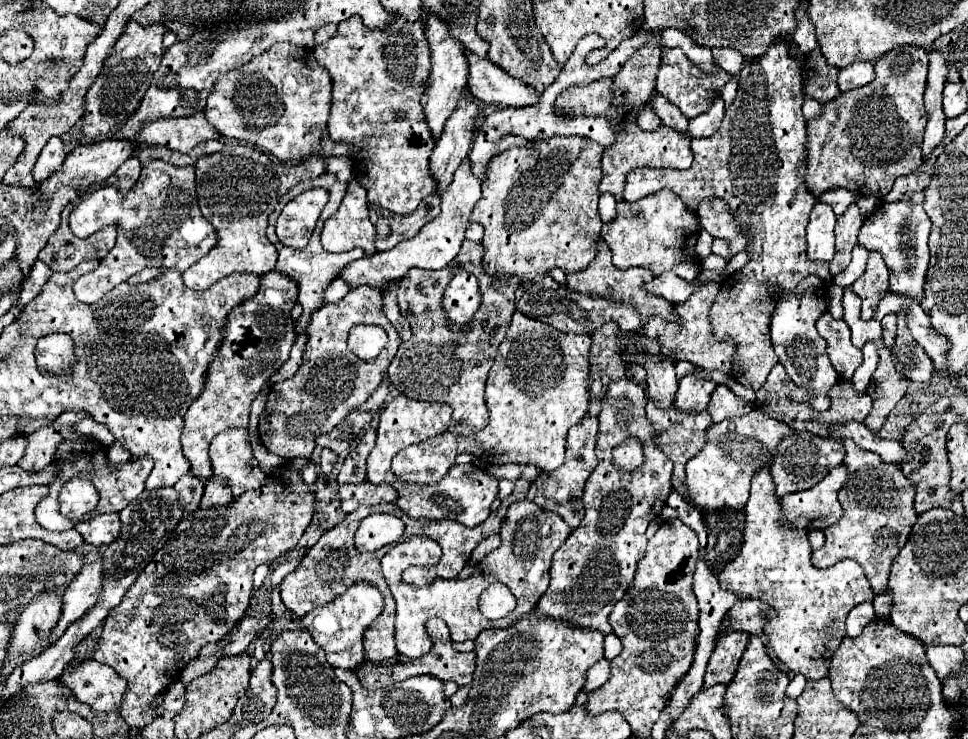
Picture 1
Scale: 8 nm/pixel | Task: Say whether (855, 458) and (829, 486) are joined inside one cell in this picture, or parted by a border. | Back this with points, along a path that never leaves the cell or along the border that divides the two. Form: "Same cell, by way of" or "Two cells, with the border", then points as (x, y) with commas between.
Two cells, with the border (824, 531), (843, 517), (843, 507), (838, 499), (839, 490), (845, 484), (848, 476), (848, 470), (845, 463), (843, 463)

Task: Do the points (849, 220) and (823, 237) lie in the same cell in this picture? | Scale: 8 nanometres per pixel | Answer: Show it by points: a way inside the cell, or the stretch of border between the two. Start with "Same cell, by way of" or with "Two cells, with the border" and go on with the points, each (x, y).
Two cells, with the border (829, 263), (834, 258), (834, 247), (836, 241), (834, 229), (836, 224), (836, 216)

